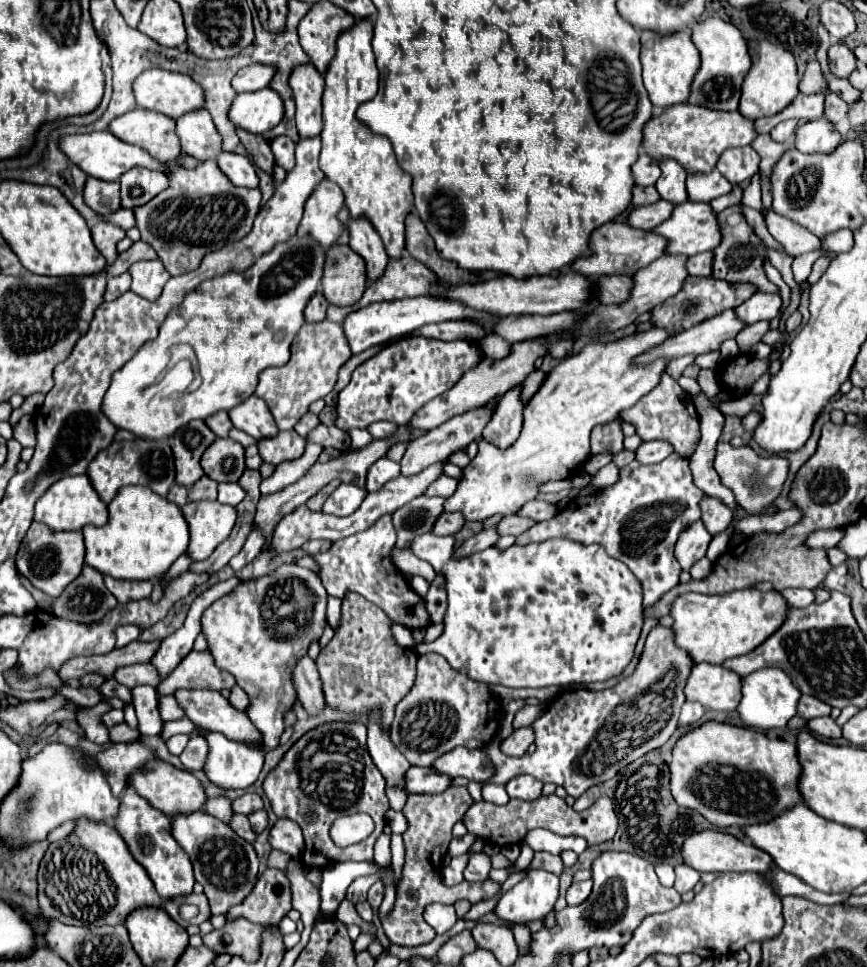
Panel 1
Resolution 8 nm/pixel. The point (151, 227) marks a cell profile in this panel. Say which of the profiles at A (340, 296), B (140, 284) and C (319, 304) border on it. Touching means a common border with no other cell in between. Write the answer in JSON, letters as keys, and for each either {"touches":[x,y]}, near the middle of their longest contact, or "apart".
{"A":"apart","B":{"touches":[164,266]},"C":"apart"}

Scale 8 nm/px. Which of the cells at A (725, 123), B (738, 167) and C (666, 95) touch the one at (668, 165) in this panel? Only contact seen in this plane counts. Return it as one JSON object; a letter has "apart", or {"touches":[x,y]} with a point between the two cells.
{"A":{"touches":[675,160]},"B":"apart","C":"apart"}

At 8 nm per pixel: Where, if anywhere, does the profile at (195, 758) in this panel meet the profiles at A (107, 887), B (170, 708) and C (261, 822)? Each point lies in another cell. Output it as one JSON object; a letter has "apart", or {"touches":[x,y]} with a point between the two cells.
{"A":"apart","B":"apart","C":"apart"}

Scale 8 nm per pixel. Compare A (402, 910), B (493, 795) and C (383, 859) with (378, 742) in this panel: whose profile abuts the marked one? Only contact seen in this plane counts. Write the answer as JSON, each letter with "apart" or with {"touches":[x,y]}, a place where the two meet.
{"A":{"touches":[405,803]},"B":"apart","C":"apart"}

